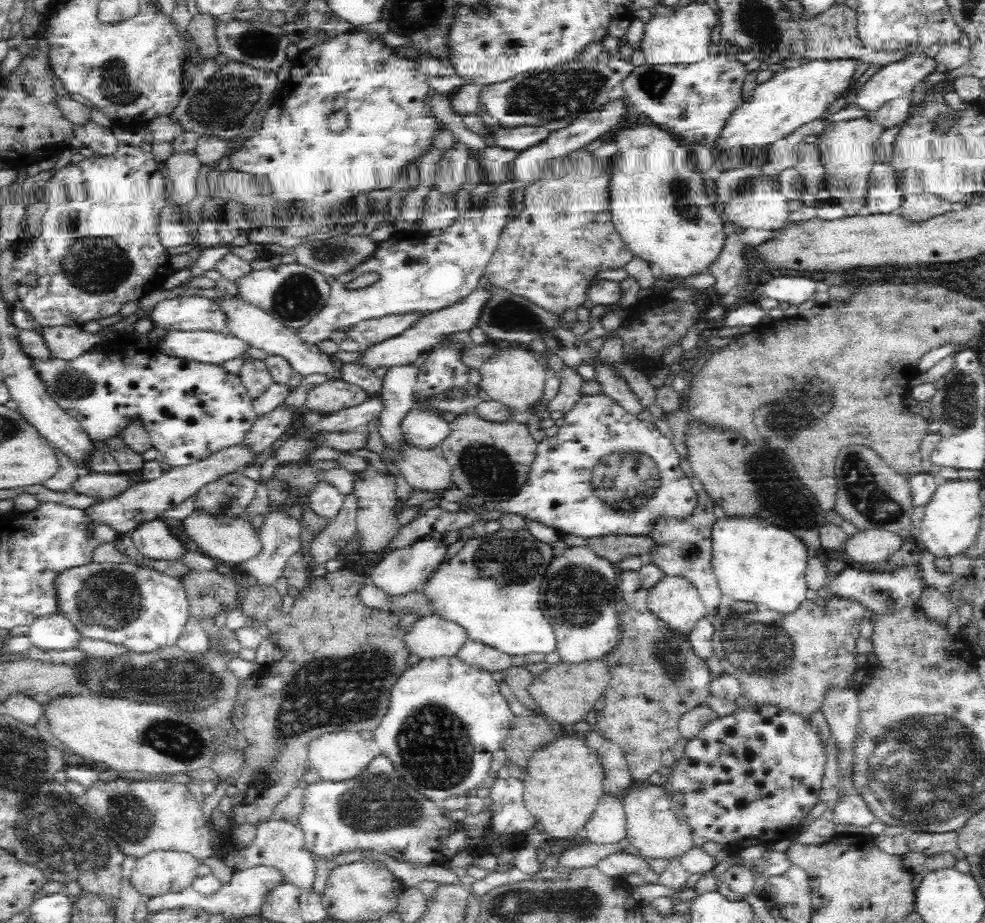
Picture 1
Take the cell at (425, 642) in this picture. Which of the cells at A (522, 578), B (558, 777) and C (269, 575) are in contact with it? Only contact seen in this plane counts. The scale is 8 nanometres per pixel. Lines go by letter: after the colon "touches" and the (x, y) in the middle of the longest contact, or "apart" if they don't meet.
A: touches (455, 622)
B: apart
C: apart

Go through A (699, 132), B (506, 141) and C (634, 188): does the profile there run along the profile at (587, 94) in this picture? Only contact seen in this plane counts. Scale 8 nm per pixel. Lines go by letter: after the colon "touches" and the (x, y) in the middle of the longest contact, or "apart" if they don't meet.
A: touches (620, 83)
B: touches (527, 125)
C: apart

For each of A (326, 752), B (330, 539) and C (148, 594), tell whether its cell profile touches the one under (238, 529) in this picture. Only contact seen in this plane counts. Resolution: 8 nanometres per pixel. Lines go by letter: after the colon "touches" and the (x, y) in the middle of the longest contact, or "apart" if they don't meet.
A: apart
B: apart
C: apart

